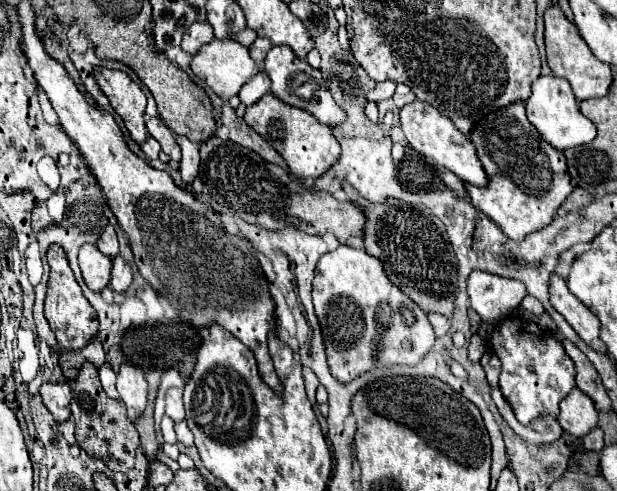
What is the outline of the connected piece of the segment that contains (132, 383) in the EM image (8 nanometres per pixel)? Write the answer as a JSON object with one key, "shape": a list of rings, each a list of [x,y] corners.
{"shape":[[[122,364],[118,370],[118,382],[116,390],[124,404],[128,406],[128,418],[136,420],[144,408],[146,408],[146,394],[148,394],[148,384],[144,378],[144,372],[136,366]]]}

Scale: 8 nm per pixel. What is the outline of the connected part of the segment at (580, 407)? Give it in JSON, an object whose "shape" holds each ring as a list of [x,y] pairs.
{"shape":[[[572,388],[572,392],[560,402],[558,422],[564,432],[582,438],[592,428],[598,426],[598,410],[594,408],[594,402],[584,392]]]}

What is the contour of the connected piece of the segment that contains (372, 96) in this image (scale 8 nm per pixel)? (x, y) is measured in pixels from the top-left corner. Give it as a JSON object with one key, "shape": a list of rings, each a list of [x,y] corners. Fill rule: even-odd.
{"shape":[[[378,82],[376,88],[374,88],[372,92],[368,92],[368,98],[366,98],[366,100],[370,100],[370,102],[382,102],[382,100],[388,100],[388,98],[392,98],[394,88],[396,88],[394,82]]]}

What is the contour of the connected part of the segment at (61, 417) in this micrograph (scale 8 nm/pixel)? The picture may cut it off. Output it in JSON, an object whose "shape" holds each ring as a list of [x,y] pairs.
{"shape":[[[58,382],[58,384],[42,384],[40,388],[42,400],[46,408],[52,412],[56,422],[66,422],[70,418],[70,400],[72,400],[72,390],[68,382]]]}

